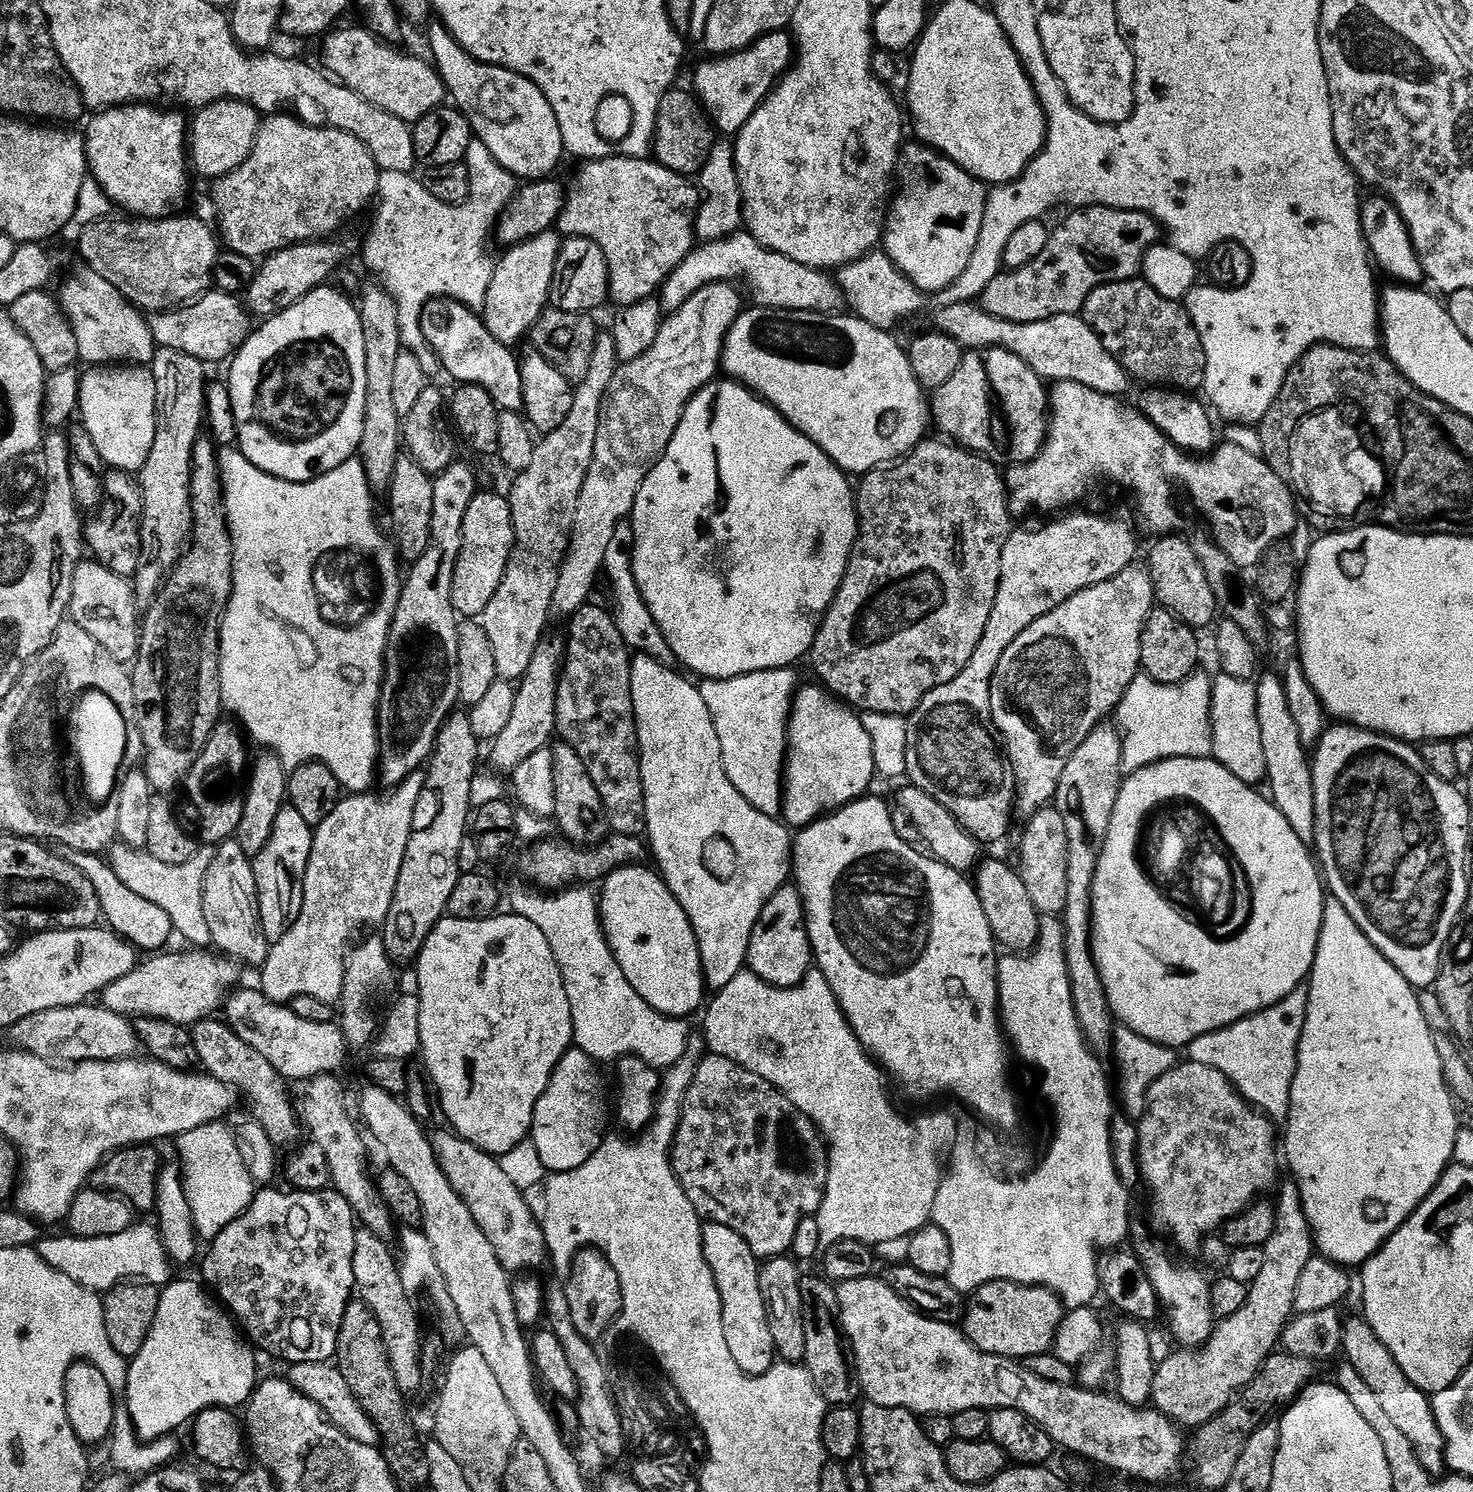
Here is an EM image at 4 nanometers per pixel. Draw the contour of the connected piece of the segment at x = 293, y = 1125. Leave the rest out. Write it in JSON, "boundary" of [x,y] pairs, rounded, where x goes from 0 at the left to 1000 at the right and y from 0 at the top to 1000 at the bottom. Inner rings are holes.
{"boundary":[[[147,682],[136,684],[135,686],[131,686],[129,689],[130,695],[132,696],[132,704],[134,704],[134,709],[136,710],[135,715],[139,719],[145,723],[148,723],[151,725],[153,725],[158,729],[160,729],[164,735],[166,735],[171,739],[171,745],[173,753],[178,755],[178,757],[181,757],[181,760],[183,760],[183,765],[187,767],[188,770],[198,770],[199,768],[204,766],[205,762],[205,751],[202,747],[202,743],[198,741],[198,735],[196,733],[197,729],[196,725],[189,720],[189,717],[186,717],[186,714],[183,714],[183,712],[181,712],[181,709],[178,709],[178,706],[175,706],[175,704],[172,704],[172,701],[170,701],[168,698],[164,698],[164,696],[162,696],[162,693],[159,693],[159,690],[153,685],[149,686]]]}

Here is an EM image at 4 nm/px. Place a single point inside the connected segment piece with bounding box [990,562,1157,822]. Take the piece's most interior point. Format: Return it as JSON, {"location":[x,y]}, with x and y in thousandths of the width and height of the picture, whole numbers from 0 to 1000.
{"location":[724,451]}

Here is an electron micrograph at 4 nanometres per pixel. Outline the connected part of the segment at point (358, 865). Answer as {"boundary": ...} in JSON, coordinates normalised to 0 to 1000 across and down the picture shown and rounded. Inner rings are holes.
{"boundary":[[[287,517],[280,517],[270,527],[261,532],[263,534],[234,533],[227,540],[226,544],[213,555],[210,578],[208,580],[206,589],[205,613],[195,626],[184,633],[181,645],[176,649],[175,662],[181,669],[192,674],[203,668],[216,669],[224,674],[230,671],[234,663],[234,646],[236,644],[238,633],[245,627],[244,625],[247,619],[260,620],[265,613],[270,586],[273,583],[273,575],[280,559],[280,552],[284,535],[288,529],[288,521]]]}

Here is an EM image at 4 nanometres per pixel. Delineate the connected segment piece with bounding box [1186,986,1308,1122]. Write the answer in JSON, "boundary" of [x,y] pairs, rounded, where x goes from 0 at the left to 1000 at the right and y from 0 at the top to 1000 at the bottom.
{"boundary":[[[883,661],[879,662],[870,672],[862,674],[859,677],[851,679],[821,693],[816,693],[816,696],[811,696],[805,703],[806,710],[813,712],[816,714],[821,714],[827,717],[827,720],[832,720],[832,723],[842,732],[842,734],[850,741],[851,743],[858,746],[862,751],[869,752],[874,749],[876,741],[876,728],[878,725],[880,719],[880,710],[881,701],[884,696],[884,690],[887,685],[888,676],[888,663]]]}

